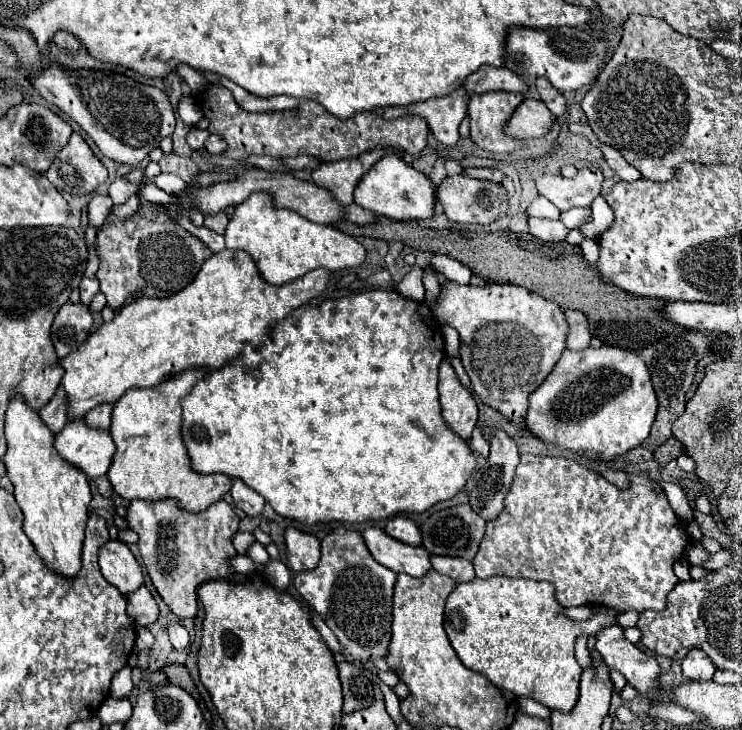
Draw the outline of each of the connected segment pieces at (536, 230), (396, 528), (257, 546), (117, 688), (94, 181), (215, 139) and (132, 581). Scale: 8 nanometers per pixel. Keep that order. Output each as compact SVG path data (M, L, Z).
M529 219L529 233L541 241L565 241L569 229L561 221Z
M409 517L389 519L385 525L385 531L387 531L387 535L391 535L391 537L395 537L407 545L421 545L421 539L423 539L421 529Z
M257 541L247 549L247 557L249 557L251 561L255 561L257 565L263 565L263 563L269 561L269 555L267 555L265 547L263 547L261 543L257 543Z
M125 665L123 669L119 669L113 675L113 681L111 681L111 697L115 697L115 699L129 697L131 689L133 689L133 683L131 683L131 667Z
M73 133L69 143L57 153L45 177L61 191L87 195L107 179L105 165L93 155L91 147L79 133Z
M211 135L205 143L205 149L209 151L209 155L223 155L225 151L225 141L221 139L221 135Z
M107 541L99 553L99 567L103 577L123 595L137 591L143 583L143 569L131 549L121 541Z

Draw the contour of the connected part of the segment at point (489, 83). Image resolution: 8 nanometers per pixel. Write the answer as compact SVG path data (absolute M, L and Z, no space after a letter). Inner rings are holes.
M483 65L465 79L465 89L473 95L487 93L487 91L513 91L525 95L529 85L507 67Z

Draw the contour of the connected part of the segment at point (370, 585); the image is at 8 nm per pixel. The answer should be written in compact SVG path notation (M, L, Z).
M337 527L321 541L321 561L313 571L293 577L301 597L325 619L345 653L373 667L377 657L387 657L391 643L391 597L397 575L369 557L359 531Z

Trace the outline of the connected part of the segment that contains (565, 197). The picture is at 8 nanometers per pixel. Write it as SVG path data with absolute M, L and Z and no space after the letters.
M587 165L581 167L571 179L565 179L561 175L543 175L537 179L537 189L561 211L567 211L573 207L589 207L601 193L601 183L601 169Z

